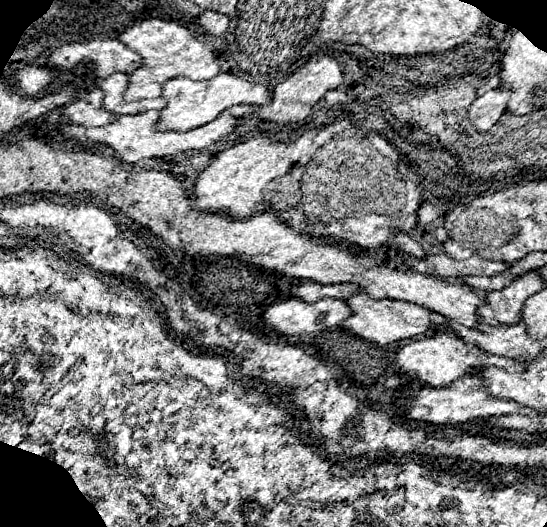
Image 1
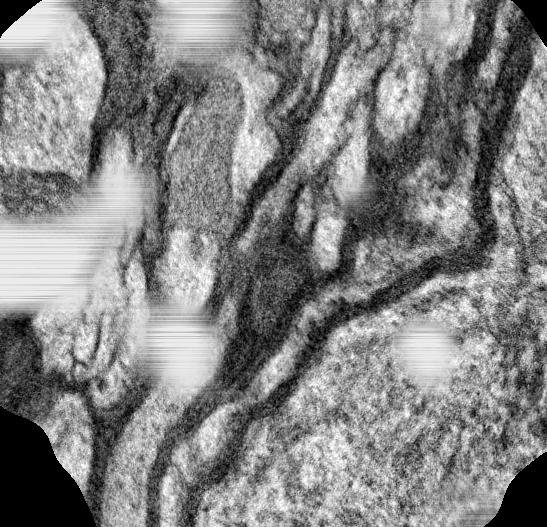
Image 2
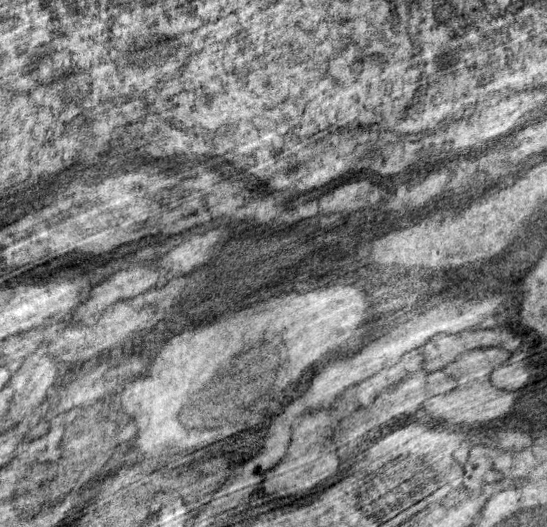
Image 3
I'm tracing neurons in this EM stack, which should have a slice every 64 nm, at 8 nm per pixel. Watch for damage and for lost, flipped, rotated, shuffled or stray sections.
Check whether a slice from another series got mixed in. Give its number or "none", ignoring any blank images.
none

